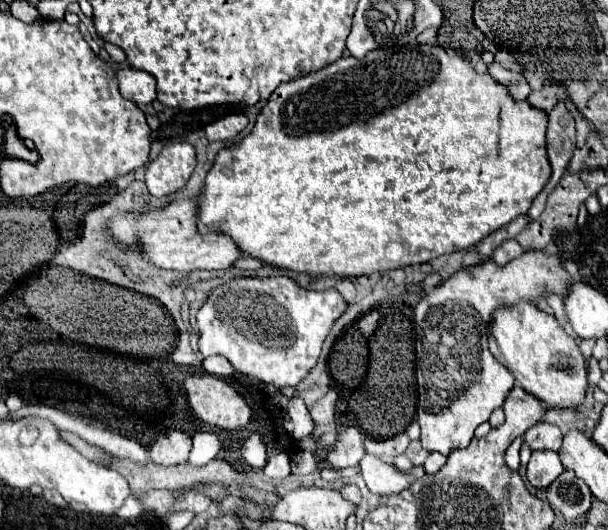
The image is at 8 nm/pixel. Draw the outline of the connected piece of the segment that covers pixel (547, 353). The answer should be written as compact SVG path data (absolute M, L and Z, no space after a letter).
M518 303L494 313L492 335L500 347L500 361L514 373L524 391L534 395L548 407L576 409L586 397L586 365L574 339L558 325L558 321L540 311L532 303Z

